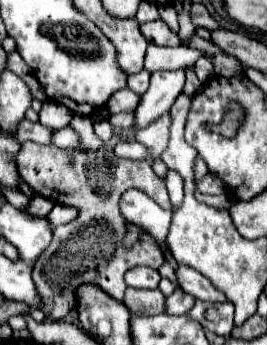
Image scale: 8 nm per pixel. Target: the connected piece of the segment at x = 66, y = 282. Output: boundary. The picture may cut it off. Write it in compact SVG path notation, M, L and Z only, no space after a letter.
M34 142L22 144L22 168L20 178L38 192L40 196L62 202L66 206L76 206L80 210L76 218L76 236L62 236L58 244L52 244L34 264L34 282L42 294L42 302L48 320L62 320L76 308L74 288L82 282L98 284L116 300L124 298L126 282L124 274L134 266L158 268L162 264L160 250L154 246L152 238L144 234L130 250L122 250L122 214L118 212L118 200L124 190L138 188L156 200L162 208L170 208L170 198L166 184L154 174L146 160L126 160L118 158L114 152L104 148L94 152L82 150L62 150L58 146L40 146Z

